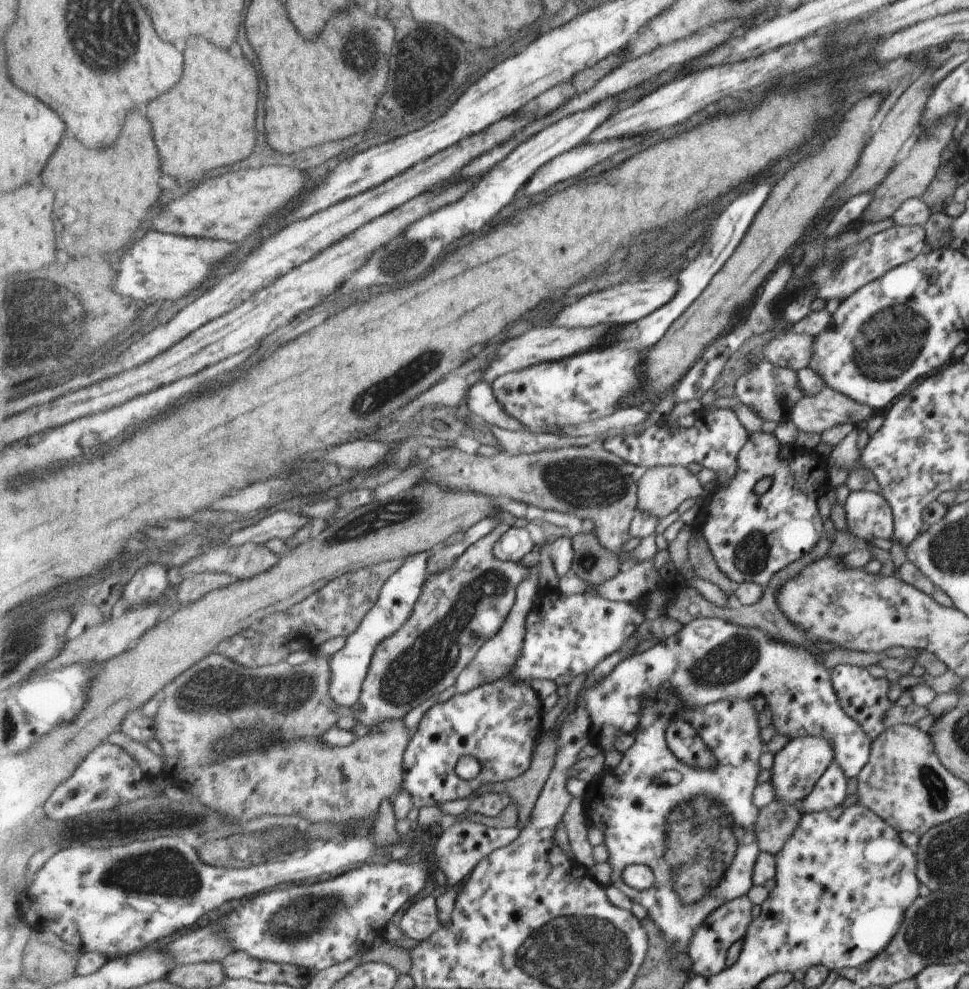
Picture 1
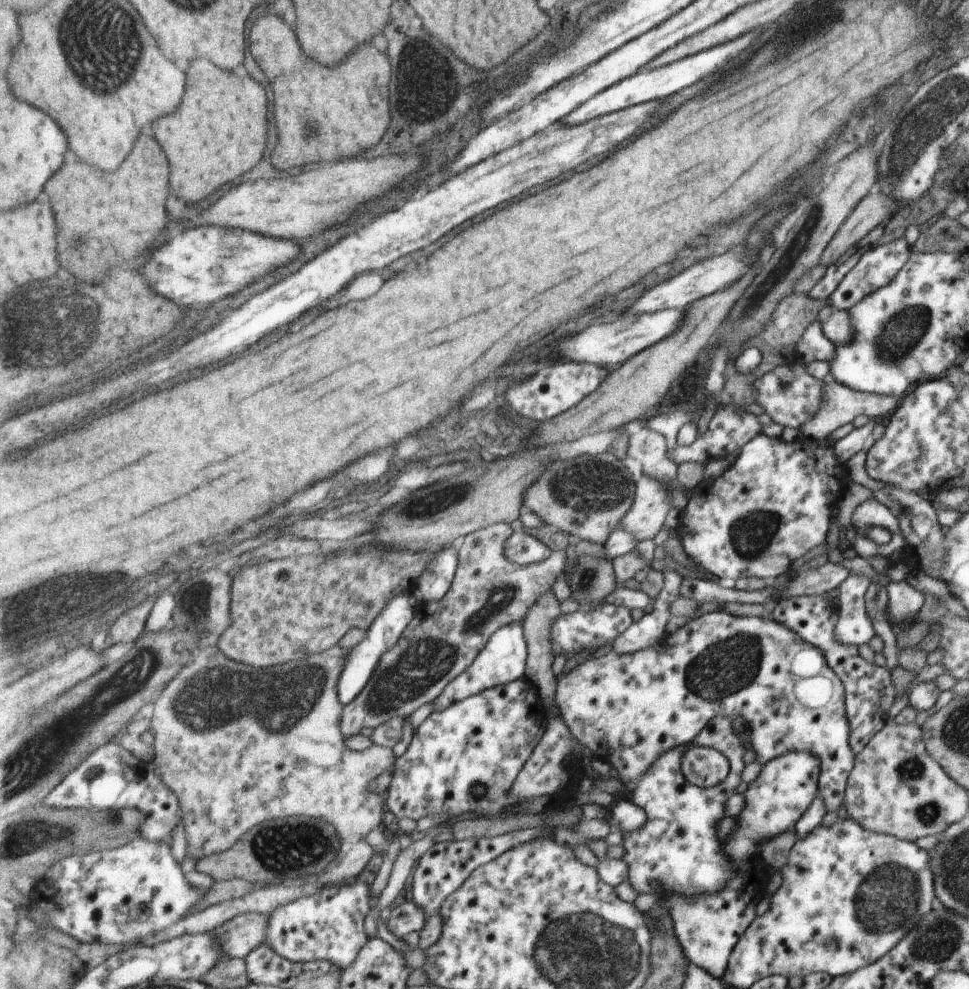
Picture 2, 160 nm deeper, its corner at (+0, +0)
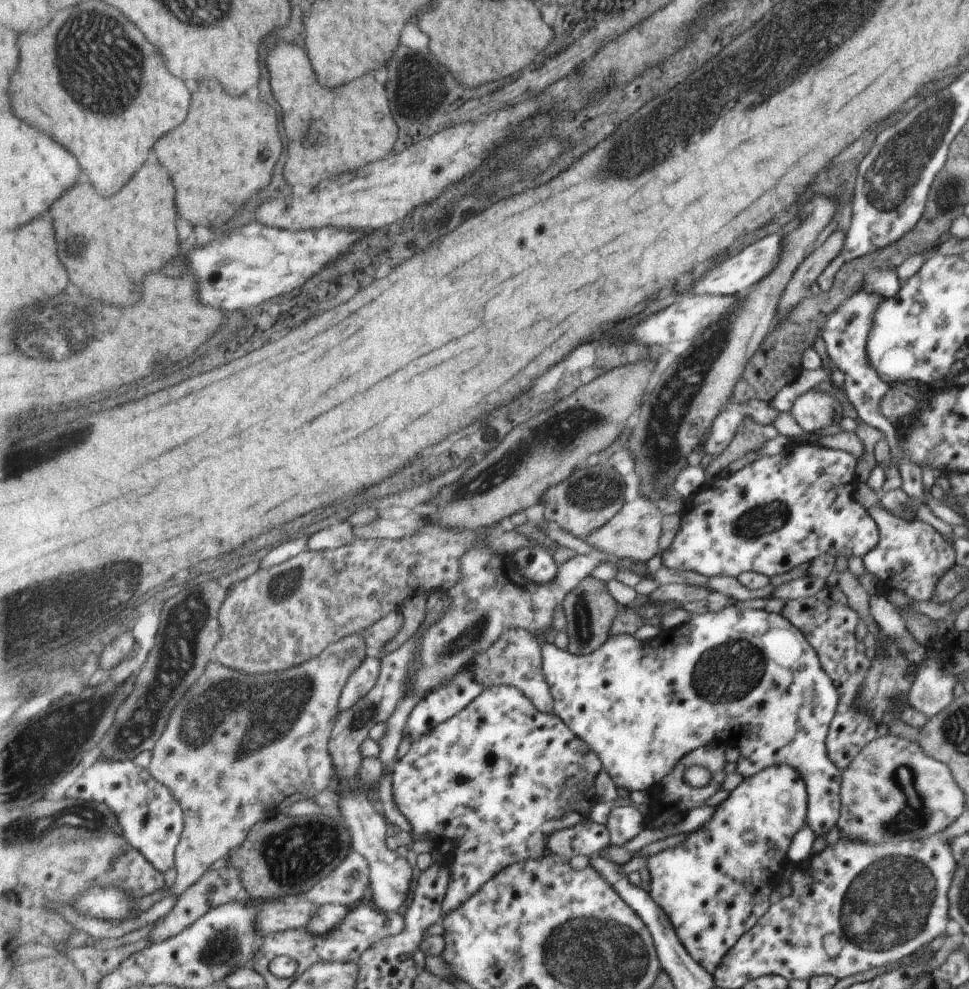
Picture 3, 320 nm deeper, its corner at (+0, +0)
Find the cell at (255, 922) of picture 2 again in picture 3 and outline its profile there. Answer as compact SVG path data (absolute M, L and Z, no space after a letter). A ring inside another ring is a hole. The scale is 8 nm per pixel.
M303 896L297 900L269 903L260 913L257 929L263 938L290 929L305 929L319 910L319 905L305 900Z

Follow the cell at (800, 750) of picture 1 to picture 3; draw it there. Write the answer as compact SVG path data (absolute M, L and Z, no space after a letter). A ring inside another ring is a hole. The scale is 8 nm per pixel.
M777 764L769 766L750 778L743 779L723 802L715 807L709 822L692 831L683 844L665 848L649 857L650 892L657 906L665 912L675 928L676 938L685 951L701 967L712 973L724 955L748 933L769 909L769 890L773 888L775 874L783 870L785 850L807 821L808 792L804 778L795 767Z

